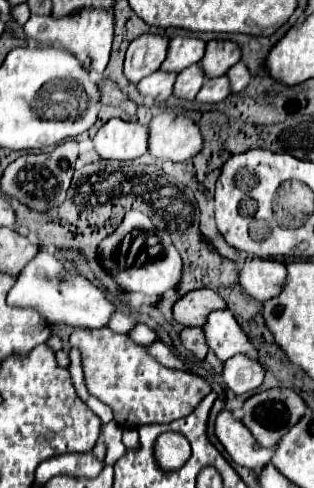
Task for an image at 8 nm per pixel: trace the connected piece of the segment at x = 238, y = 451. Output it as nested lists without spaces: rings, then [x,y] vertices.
[[[222,410],[216,416],[214,434],[224,446],[224,450],[230,454],[230,458],[240,466],[260,470],[260,466],[266,466],[272,458],[272,450],[260,448],[260,444],[256,444],[256,440],[252,438],[250,430],[228,410]]]

